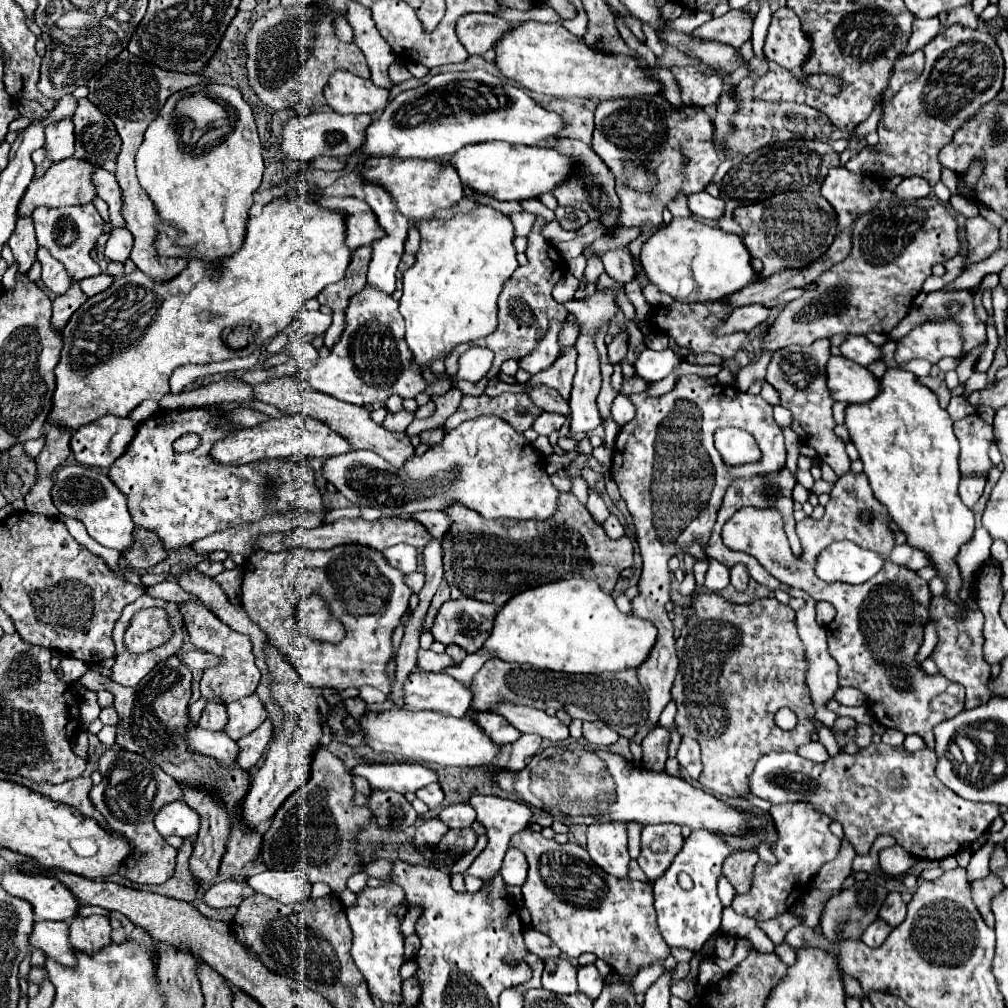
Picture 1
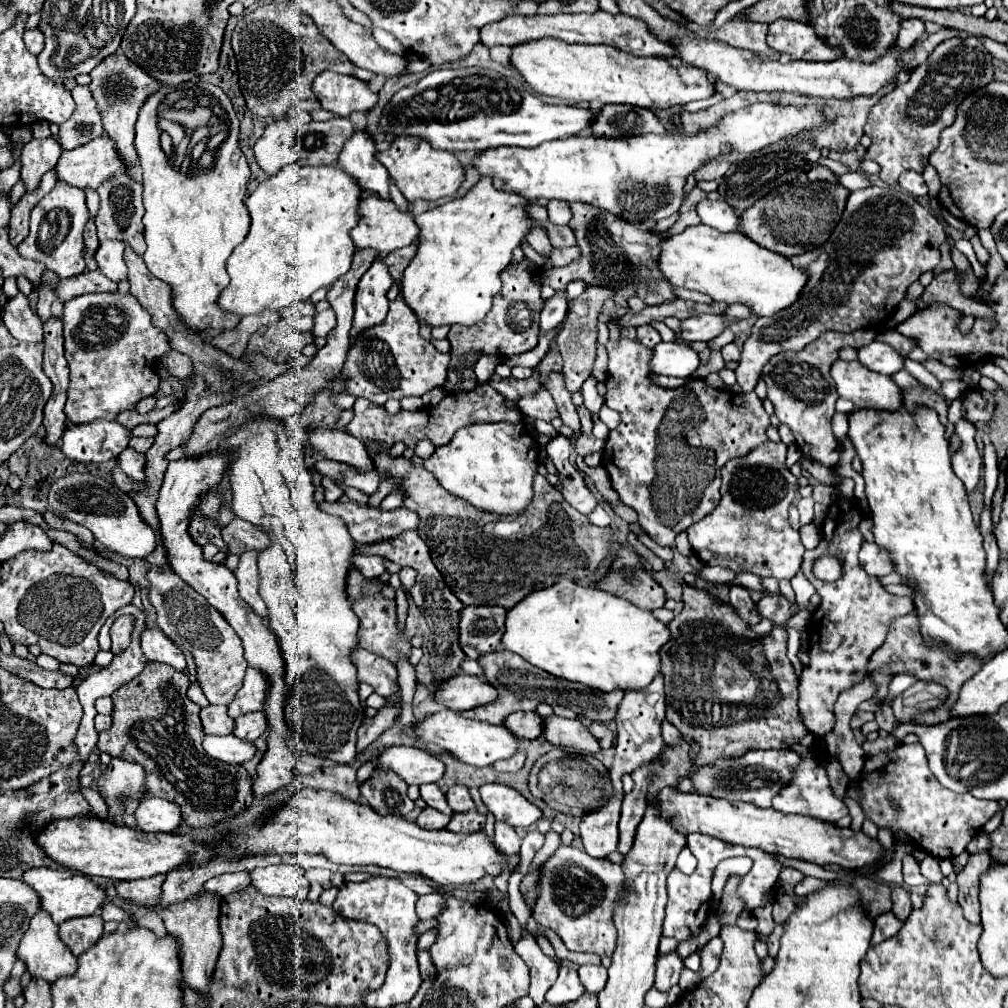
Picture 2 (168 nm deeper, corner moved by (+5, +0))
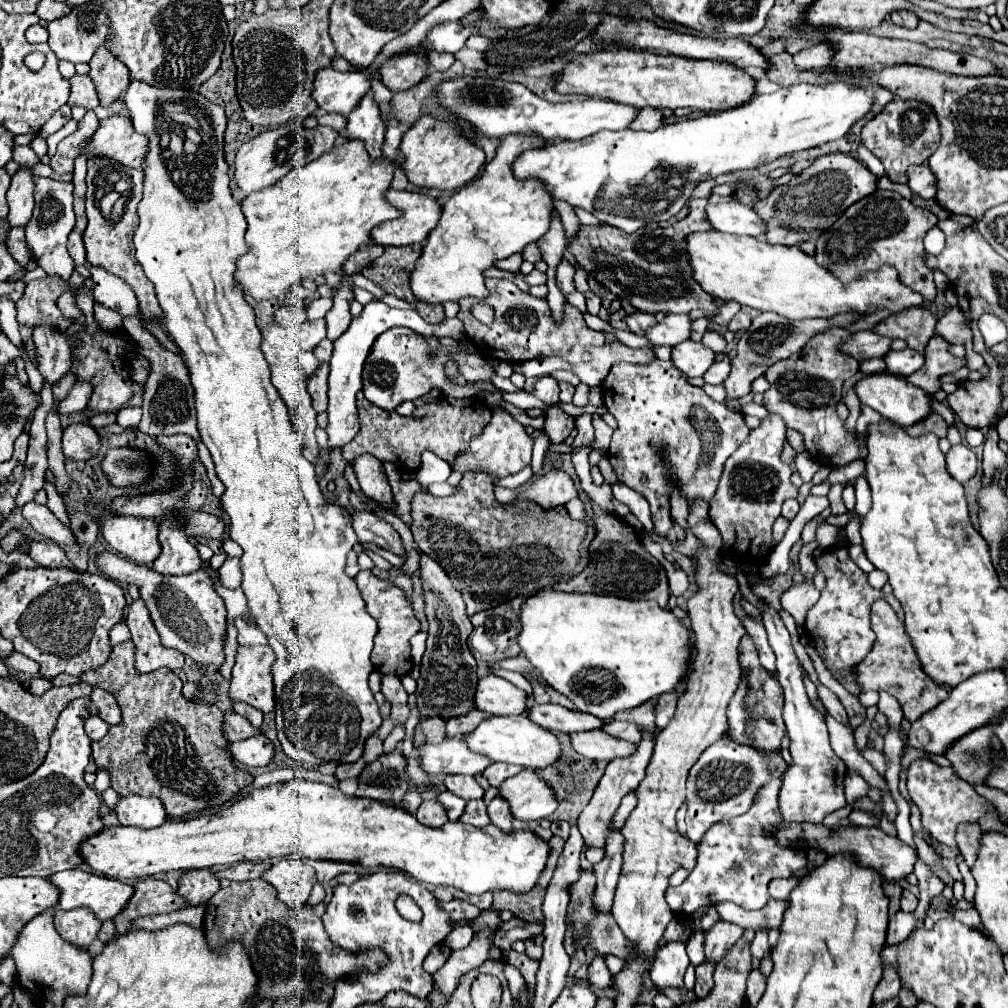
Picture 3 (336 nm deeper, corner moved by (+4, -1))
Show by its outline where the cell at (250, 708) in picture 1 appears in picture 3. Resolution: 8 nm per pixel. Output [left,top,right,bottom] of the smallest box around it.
[229,646,275,712]

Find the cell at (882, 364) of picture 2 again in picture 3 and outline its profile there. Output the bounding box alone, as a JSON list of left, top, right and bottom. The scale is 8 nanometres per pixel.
[883,348,925,376]

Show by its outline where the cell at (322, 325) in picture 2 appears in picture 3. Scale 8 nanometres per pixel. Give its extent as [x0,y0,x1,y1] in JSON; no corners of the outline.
[325,286,353,340]

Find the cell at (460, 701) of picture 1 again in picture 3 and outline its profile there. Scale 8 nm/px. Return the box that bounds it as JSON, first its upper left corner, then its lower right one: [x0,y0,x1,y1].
[475,676,527,716]

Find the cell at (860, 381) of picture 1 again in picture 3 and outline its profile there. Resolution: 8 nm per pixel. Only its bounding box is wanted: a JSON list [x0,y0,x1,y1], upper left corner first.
[853,372,931,426]

